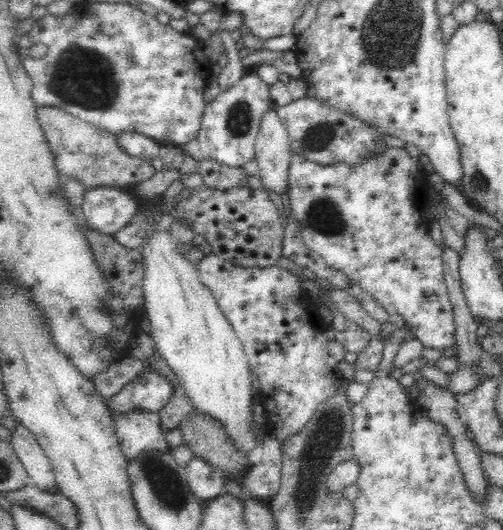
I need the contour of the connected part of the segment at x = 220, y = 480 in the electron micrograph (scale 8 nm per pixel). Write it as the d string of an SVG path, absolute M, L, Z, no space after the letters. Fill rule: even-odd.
M194 456L185 464L188 484L198 498L206 502L207 499L216 498L224 494L224 480L226 476L208 464L206 460Z

